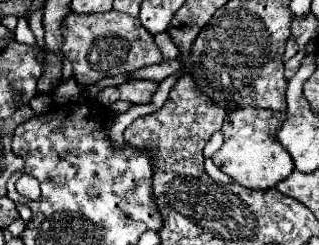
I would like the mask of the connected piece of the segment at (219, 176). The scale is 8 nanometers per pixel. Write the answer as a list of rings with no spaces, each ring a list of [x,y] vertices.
[[[205,158],[205,172],[207,172],[215,182],[219,182],[219,184],[233,184],[233,180],[231,180],[229,176],[225,176],[225,174],[213,164],[211,158]]]

